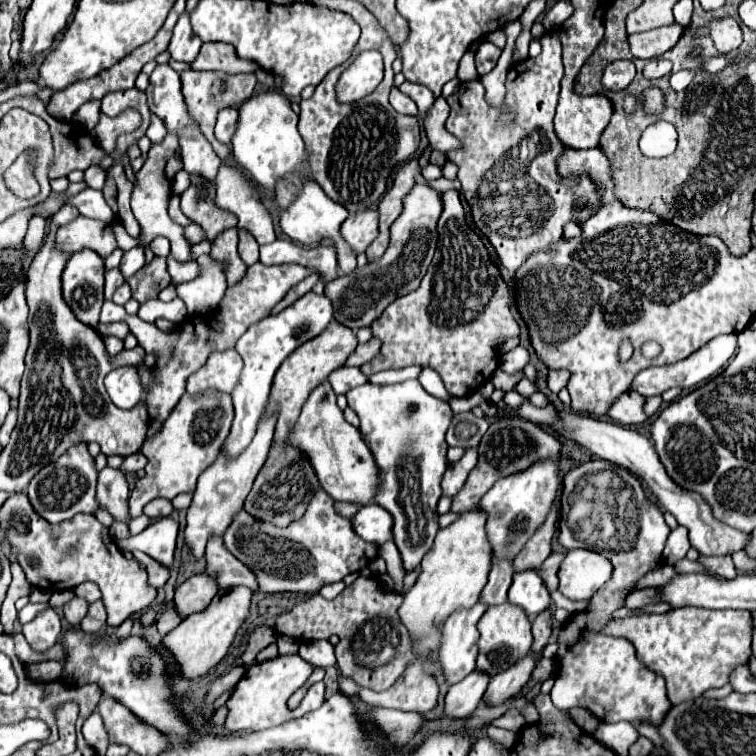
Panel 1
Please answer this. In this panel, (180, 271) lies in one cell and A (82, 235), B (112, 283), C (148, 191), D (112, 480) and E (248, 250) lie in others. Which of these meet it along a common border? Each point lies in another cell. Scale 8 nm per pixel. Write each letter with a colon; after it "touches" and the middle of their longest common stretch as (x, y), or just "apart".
A: apart
B: apart
C: touches (178, 260)
D: apart
E: apart

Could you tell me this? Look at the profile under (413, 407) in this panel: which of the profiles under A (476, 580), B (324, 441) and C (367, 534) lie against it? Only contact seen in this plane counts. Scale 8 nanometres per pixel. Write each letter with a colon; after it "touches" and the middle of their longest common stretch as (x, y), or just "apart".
A: touches (430, 548)
B: touches (372, 461)
C: touches (391, 516)

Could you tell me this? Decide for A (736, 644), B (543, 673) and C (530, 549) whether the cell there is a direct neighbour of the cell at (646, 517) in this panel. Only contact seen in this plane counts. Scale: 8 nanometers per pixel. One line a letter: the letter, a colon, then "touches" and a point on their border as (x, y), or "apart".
A: touches (640, 660)
B: touches (557, 666)
C: touches (559, 517)

